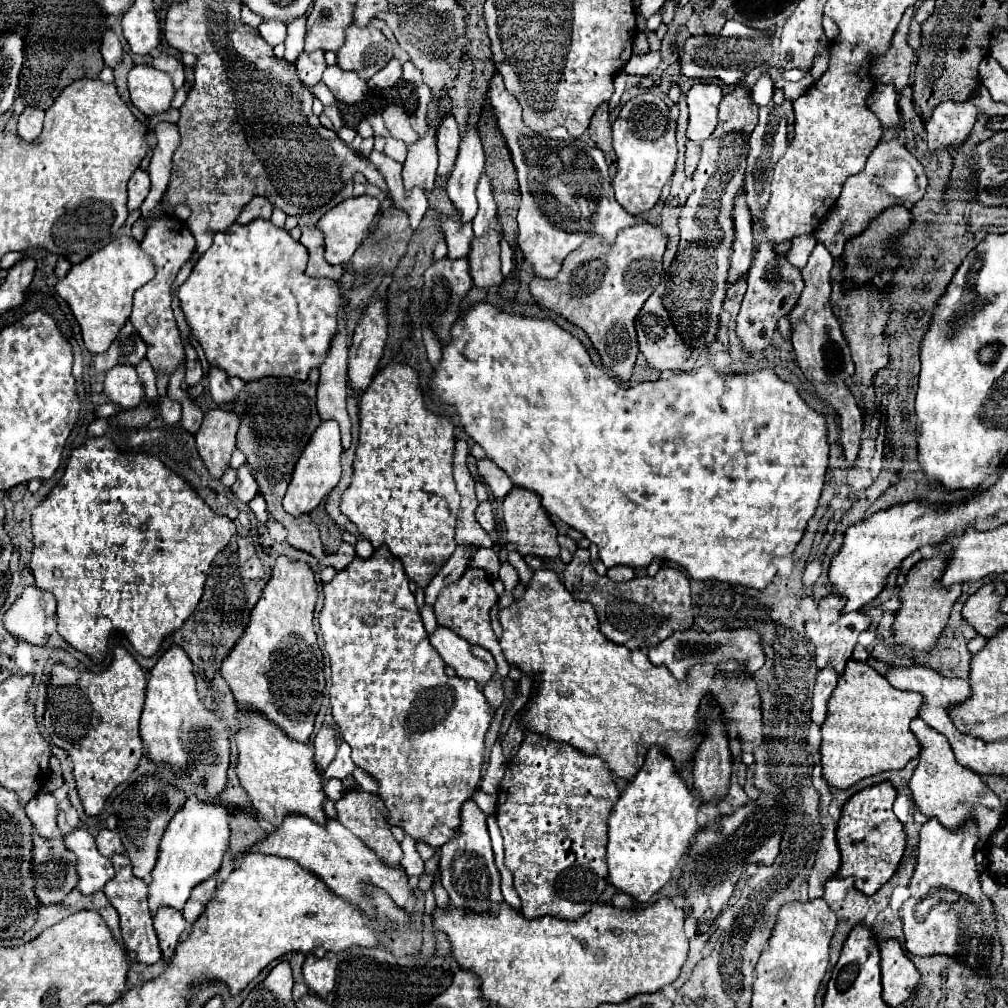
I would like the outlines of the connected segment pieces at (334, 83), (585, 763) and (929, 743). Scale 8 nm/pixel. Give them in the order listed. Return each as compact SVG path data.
M338 65L328 67L324 71L322 81L326 83L326 87L334 93L334 97L342 103L348 105L356 105L360 101L364 101L366 93L368 93L368 83L364 79L360 79L356 73L344 71Z
M528 733L518 753L506 765L506 775L498 795L498 827L504 837L506 867L512 871L514 889L522 901L522 915L540 919L544 915L574 921L590 911L606 887L606 833L612 807L620 791L612 781L612 771L598 755L586 755L572 745L556 743L540 733Z
M920 717L912 721L910 729L922 745L918 767L914 769L914 775L908 783L914 797L914 805L918 807L920 813L924 813L926 817L936 817L948 829L956 829L958 825L964 823L966 817L976 817L980 825L980 841L976 849L982 849L990 833L1000 827L1000 817L1004 813L1004 807L1000 805L998 795L980 781L978 773L956 761L954 751L950 749L950 741L942 733L928 727Z

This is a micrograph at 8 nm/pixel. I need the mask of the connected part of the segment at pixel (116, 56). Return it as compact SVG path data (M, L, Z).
M106 31L106 33L104 33L100 53L102 53L102 57L104 57L106 67L110 67L110 69L116 69L116 67L122 63L122 59L124 59L124 49L122 49L118 37L116 37L112 31Z

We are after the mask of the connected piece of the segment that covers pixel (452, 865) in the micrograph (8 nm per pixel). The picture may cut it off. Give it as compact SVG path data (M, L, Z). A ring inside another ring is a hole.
M468 799L466 805L462 805L462 825L458 827L458 833L440 849L440 873L442 873L442 885L456 907L486 913L494 903L502 901L500 873L494 865L486 815L478 809L474 799Z

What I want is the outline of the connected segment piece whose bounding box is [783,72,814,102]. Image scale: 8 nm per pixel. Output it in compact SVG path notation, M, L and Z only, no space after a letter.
M808 72L798 82L786 82L783 86L785 99L791 102L795 101L800 95L804 94L812 85L814 81L810 72Z

